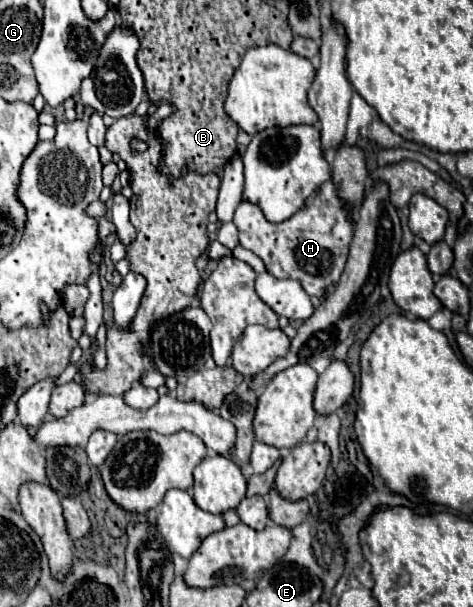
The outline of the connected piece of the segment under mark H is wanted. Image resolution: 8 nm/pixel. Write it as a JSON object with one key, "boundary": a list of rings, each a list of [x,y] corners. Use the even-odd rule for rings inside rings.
{"boundary":[[[325,181],[317,193],[305,203],[303,209],[299,209],[291,219],[283,221],[283,223],[271,223],[267,219],[263,219],[263,211],[249,201],[243,201],[233,215],[233,223],[239,229],[239,243],[245,249],[251,249],[253,253],[257,253],[263,261],[267,271],[273,277],[281,277],[281,279],[301,279],[305,291],[313,297],[325,297],[325,293],[337,285],[345,261],[347,261],[347,251],[349,251],[349,243],[353,237],[353,223],[355,223],[355,209],[347,209],[345,203],[339,199],[337,189],[333,185],[333,181]]]}

